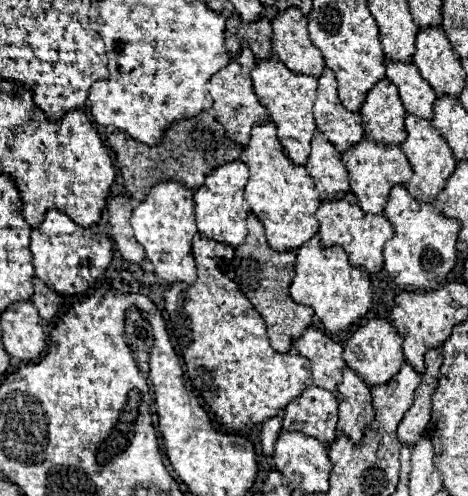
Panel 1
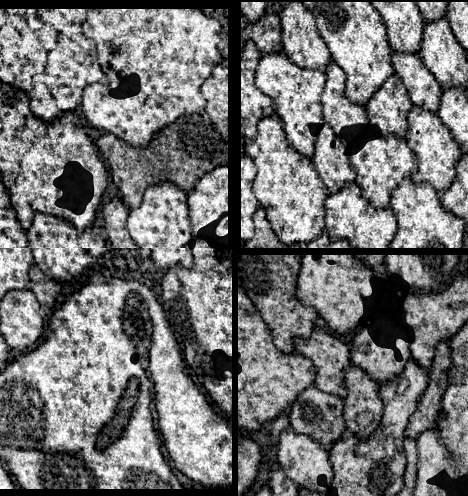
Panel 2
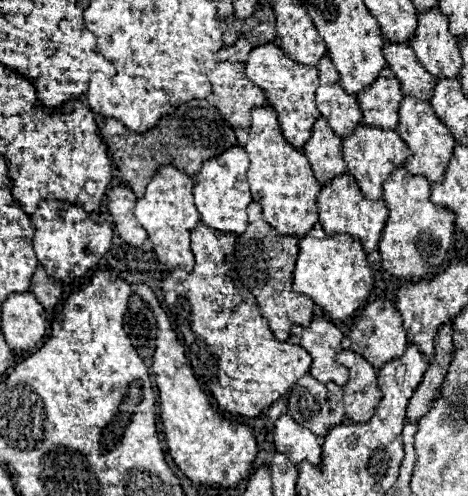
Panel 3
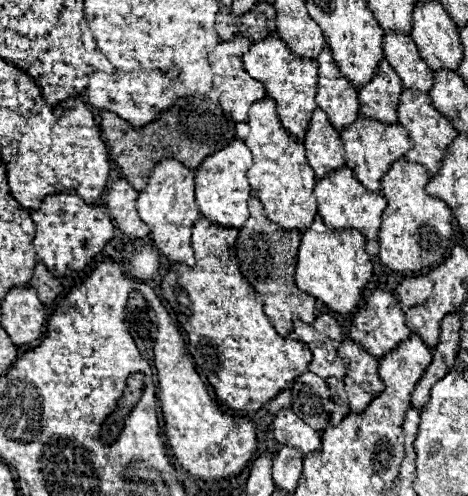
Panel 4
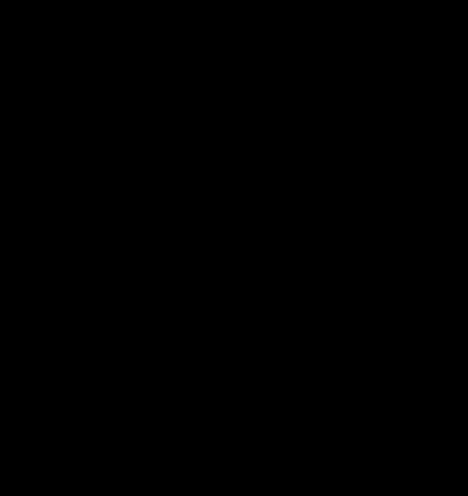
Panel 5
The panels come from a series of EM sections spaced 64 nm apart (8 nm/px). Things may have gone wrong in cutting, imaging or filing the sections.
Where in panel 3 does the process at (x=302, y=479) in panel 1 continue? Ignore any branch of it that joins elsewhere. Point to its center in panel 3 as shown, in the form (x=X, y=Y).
(x=296, y=441)

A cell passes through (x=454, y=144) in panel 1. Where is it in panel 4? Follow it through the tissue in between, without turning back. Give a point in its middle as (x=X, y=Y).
(x=451, y=95)

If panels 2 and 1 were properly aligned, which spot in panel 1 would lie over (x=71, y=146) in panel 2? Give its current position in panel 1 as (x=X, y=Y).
(x=77, y=138)

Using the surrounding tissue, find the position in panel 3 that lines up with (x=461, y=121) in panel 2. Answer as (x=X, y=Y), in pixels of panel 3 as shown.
(x=454, y=120)

